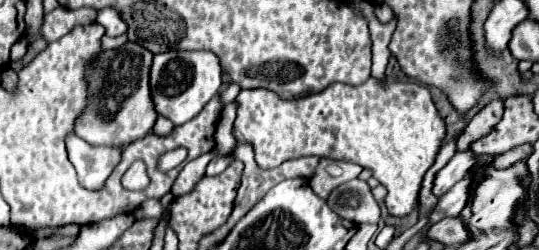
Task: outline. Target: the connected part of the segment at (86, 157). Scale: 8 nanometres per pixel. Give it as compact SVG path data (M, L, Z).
M68 133L66 147L78 173L78 183L90 191L102 189L104 181L121 160L122 151L118 147L92 146L74 133Z

